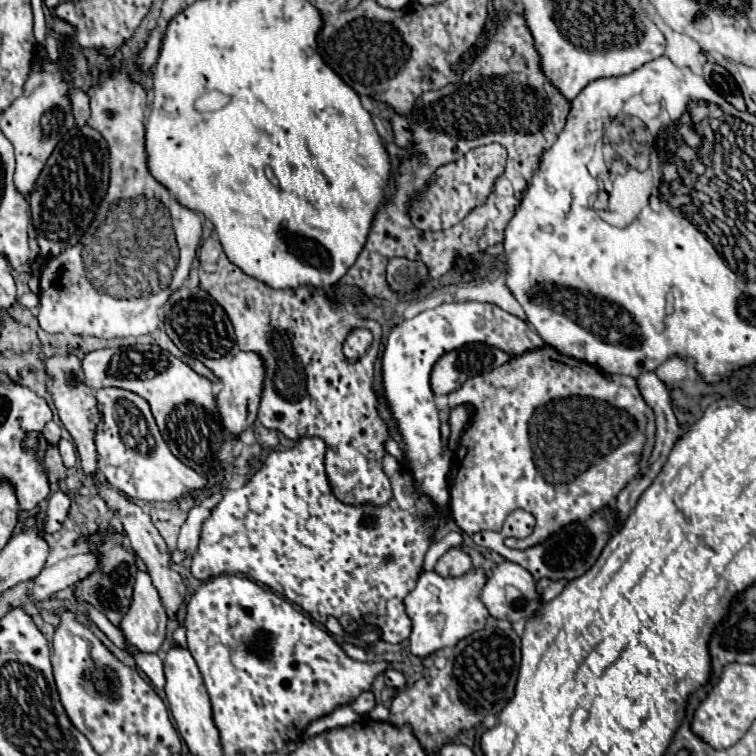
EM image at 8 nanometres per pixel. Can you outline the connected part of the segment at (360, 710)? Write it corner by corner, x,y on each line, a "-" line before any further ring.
362,691
360,697
350,705
358,715
364,715
368,713
372,707
376,705
376,699
374,699
374,693
372,691

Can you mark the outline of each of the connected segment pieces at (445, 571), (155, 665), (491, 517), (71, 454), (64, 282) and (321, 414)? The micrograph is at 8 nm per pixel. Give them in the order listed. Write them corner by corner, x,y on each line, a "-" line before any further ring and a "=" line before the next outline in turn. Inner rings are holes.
460,547
448,549
436,563
436,571
444,577
458,577
464,575
472,567
472,559
=
128,651
128,653
134,657
136,665
150,677
150,681
158,689
164,689
166,679
164,679
164,663
162,663
160,655
158,653
142,653
142,651
=
546,345
546,347
542,347
542,349
534,349
534,351
528,351
528,353
524,353
524,355
518,355
518,357
512,357
512,359
510,359
510,361
508,361
508,363
504,363
504,365
502,365
502,367
498,367
498,369
494,369
494,371
488,371
488,373
482,373
482,375
476,375
476,377
472,377
472,379
468,379
468,381
466,381
466,383
464,383
464,385
462,385
462,387
460,387
460,389
458,389
458,391
452,391
452,393
450,393
450,395
448,395
448,397
450,397
450,407
456,407
456,405
460,405
460,403
470,403
470,405
472,405
472,407
474,407
474,417
472,417
472,423
470,423
470,427
468,427
468,429
466,429
466,433
464,433
464,435
462,435
462,439
460,439
460,445
458,445
458,449
456,449
456,453
454,453
454,457
452,457
452,467
450,467
450,475
448,475
448,481
450,481
450,509
452,509
452,515
454,515
454,521
456,521
456,525
458,525
458,527
460,527
460,529
462,529
462,531
464,531
464,533
466,533
466,535
474,535
474,533
478,533
478,531
500,531
500,529
502,529
502,523
504,523
504,519
506,519
506,517
508,517
508,515
510,515
510,513
512,513
512,511
516,511
516,509
524,509
524,511
528,511
528,513
532,513
532,515
534,515
534,519
536,519
536,525
534,525
534,531
532,531
532,535
528,535
528,537
524,537
524,539
514,539
514,537
510,537
510,539
504,539
504,543
506,543
506,545
508,545
508,547
512,547
512,549
528,549
528,547
534,547
534,545
536,545
536,543
544,543
544,539
548,539
548,535
552,535
552,531
560,531
560,527
566,527
566,525
568,525
568,523
574,523
574,521
576,521
576,519
588,519
588,515
592,515
592,511
600,511
600,507
608,507
608,505
610,505
610,503
612,503
612,501
614,501
614,499
616,499
616,495
618,495
618,493
620,493
620,491
622,491
622,489
624,489
624,487
626,487
626,485
628,485
628,483
630,483
630,481
632,481
632,479
634,479
634,477
636,477
636,473
638,473
638,466
639,466
639,467
640,467
640,469
643,469
643,468
645,468
645,467
646,467
646,466
647,466
647,464
645,464
645,463
648,463
648,460
649,460
649,458
650,458
650,456
651,456
651,453
652,453
652,450
653,450
653,448
654,448
654,444
655,444
655,432
656,432
656,424
655,424
655,416
654,416
654,427
650,427
650,429
654,429
654,431
650,431
650,429
646,429
646,421
648,421
648,419
646,419
646,415
644,415
644,409
646,409
646,405
647,405
647,404
646,404
646,403
645,403
645,401
644,401
644,400
643,400
643,398
642,398
642,395
640,395
640,391
638,391
638,385
636,385
636,381
634,381
634,379
632,379
632,377
620,377
620,375
612,375
612,379
606,379
606,377
604,377
604,375
602,375
602,373
600,373
600,369
596,369
596,367
592,367
592,365
588,365
588,363
582,363
582,361
576,361
576,359
572,359
572,357
564,357
564,355
560,355
560,353
558,353
558,351
556,351
556,349
552,349
552,347
548,347
548,345
=
60,439
58,441
58,451
64,459
64,465
66,467
74,467
76,463
76,449
74,449
74,443
72,441
66,441
66,439
=
114,67
108,73
100,73
98,85
90,87
88,95
90,95
90,107
92,107
92,117
88,119
88,125
102,133
110,149
110,187
108,187
106,199
102,201
96,213
92,227
86,231
82,241
74,247
68,247
62,255
48,259
40,277
38,321
46,333
72,333
72,335
102,337
102,339
148,335
156,331
156,323
160,323
162,307
172,293
170,289
172,273
174,273
174,285
178,283
178,287
182,285
180,279
184,275
188,277
188,271
192,267
192,261
196,257
196,249
202,237
202,223
194,211
176,203
170,197
168,189
162,183
158,183
146,167
146,151
144,151
146,91
144,87
134,85
126,73
-
108,111
112,111
114,117
108,117
106,115
=
212,233
200,247
200,287
208,291
228,313
238,345
242,351
254,351
264,359
266,379
264,393
260,403
258,419
264,427
276,429
284,433
284,437
300,439
300,437
320,437
326,443
326,475
332,493
350,505
358,503
374,503
384,505
390,501
392,493
388,493
388,477
382,471
382,459
386,455
384,443
390,439
388,427
384,419
378,415
378,397
372,389
374,381
374,361
380,353
382,343
382,327
376,321
362,319
354,311
344,309
340,303
328,299
328,289
316,287
298,287
298,289
272,289
266,283
248,277
240,267
228,261
218,237
-
366,327
374,335
374,343
368,353
356,361
348,363
342,353
344,339
352,333
352,329

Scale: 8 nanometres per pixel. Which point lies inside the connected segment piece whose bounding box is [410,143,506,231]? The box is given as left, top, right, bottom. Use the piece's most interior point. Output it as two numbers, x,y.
455,193

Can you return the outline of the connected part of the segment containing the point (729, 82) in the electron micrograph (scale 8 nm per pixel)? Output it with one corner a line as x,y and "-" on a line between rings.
706,63
704,69
702,69
702,75
706,79
706,83
716,91
720,93
728,103
732,103
738,111
746,111
746,103
744,103
744,97
734,81
734,77
724,69
720,67
718,63

